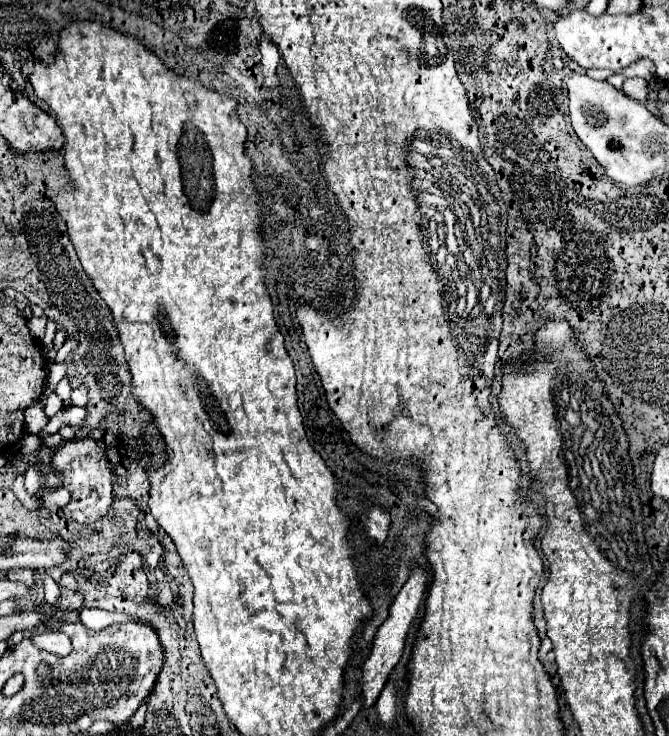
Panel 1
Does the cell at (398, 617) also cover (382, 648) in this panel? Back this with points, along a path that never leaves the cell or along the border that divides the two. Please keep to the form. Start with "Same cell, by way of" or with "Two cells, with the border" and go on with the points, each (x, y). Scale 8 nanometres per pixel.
Same cell, by way of (394, 634)

